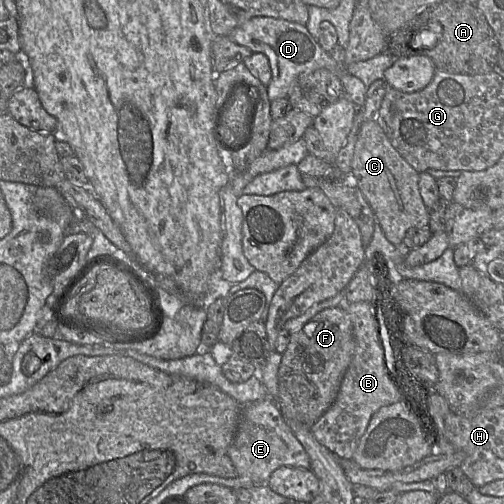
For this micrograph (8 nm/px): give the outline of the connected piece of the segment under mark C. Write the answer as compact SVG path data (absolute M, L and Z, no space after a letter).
M368 120L361 124L355 143L350 180L360 189L369 203L387 240L396 246L402 245L409 229L428 228L429 225L429 210L425 206L419 191L419 175L420 173L393 147L377 121Z

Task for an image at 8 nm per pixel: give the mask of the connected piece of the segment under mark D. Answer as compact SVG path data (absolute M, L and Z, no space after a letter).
M257 16L236 27L228 37L235 43L249 48L253 53L263 53L268 58L272 77L267 85L267 92L271 102L288 98L289 91L300 74L319 68L328 69L340 79L344 95L358 108L362 107L365 102L367 86L357 77L351 75L343 63L336 62L330 52L322 49L305 25L283 19Z

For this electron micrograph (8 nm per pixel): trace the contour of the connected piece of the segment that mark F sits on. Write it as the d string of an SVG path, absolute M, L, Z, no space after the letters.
M342 306L321 310L298 331L292 332L278 369L278 394L275 401L284 420L285 418L293 419L310 429L334 403L354 353L353 324L349 314Z

